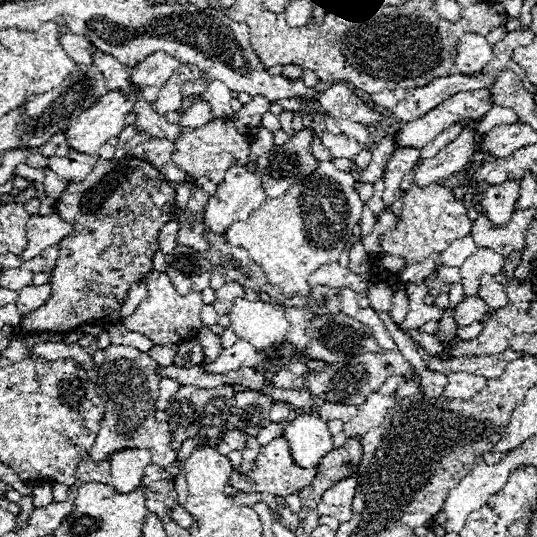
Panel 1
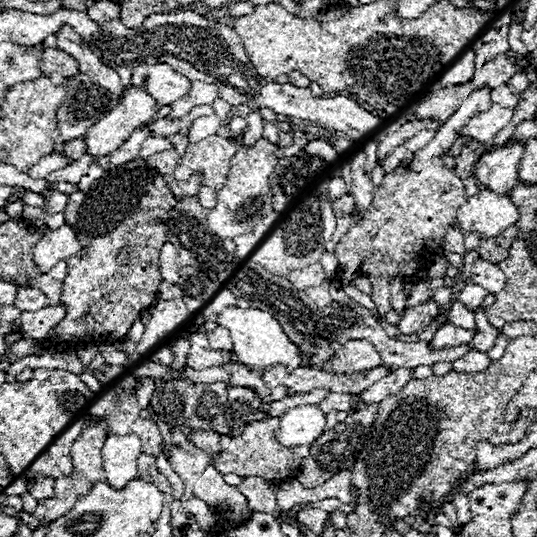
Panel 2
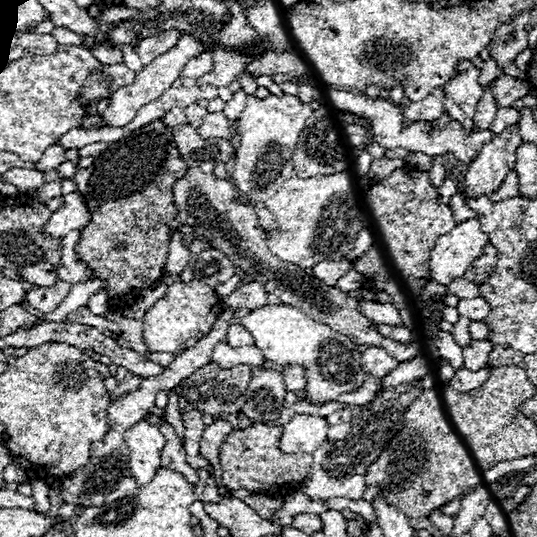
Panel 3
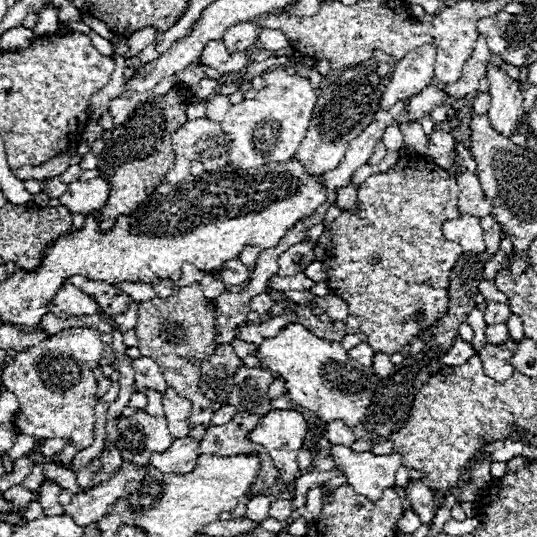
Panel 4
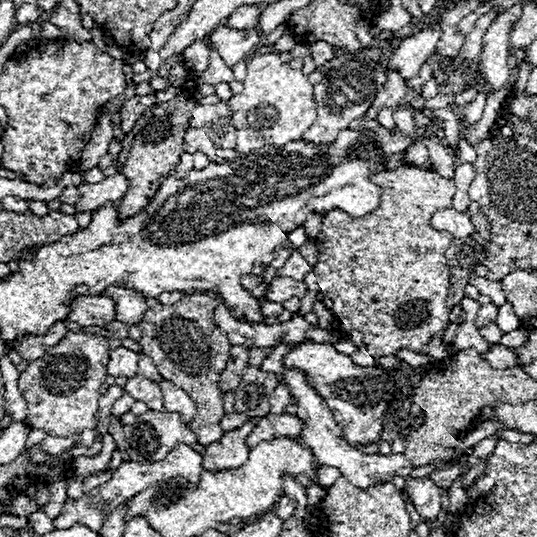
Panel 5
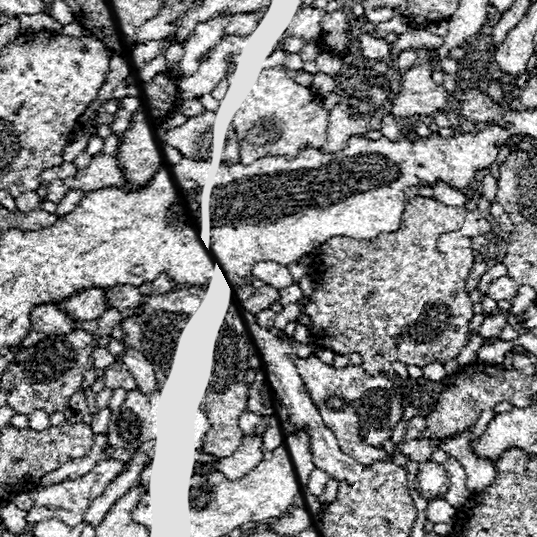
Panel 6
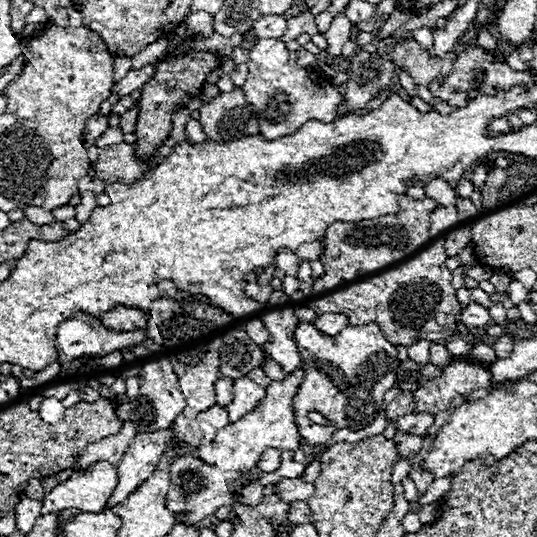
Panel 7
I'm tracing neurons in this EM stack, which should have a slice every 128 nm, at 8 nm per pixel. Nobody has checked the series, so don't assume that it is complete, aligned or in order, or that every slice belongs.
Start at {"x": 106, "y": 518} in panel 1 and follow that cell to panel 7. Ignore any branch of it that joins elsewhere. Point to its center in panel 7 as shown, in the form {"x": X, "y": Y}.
{"x": 195, "y": 489}

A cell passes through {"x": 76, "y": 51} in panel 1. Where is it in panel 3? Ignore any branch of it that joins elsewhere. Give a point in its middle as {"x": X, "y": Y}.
{"x": 16, "y": 46}

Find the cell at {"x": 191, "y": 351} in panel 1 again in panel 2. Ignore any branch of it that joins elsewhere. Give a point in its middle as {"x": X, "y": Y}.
{"x": 164, "y": 356}

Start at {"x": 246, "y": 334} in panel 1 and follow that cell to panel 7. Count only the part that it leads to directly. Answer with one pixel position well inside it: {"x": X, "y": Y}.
{"x": 346, "y": 376}

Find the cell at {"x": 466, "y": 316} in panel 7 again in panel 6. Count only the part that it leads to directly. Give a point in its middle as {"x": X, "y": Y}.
{"x": 491, "y": 328}

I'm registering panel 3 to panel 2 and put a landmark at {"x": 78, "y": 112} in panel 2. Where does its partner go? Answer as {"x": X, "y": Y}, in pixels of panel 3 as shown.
{"x": 85, "y": 92}

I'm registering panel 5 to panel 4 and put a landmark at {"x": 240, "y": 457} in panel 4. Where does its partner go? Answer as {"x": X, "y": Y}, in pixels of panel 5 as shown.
{"x": 246, "y": 464}

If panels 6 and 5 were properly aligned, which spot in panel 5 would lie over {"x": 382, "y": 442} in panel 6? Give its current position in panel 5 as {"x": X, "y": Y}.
{"x": 377, "y": 450}

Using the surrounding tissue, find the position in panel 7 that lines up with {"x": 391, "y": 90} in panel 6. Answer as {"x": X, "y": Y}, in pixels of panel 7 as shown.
{"x": 385, "y": 76}

